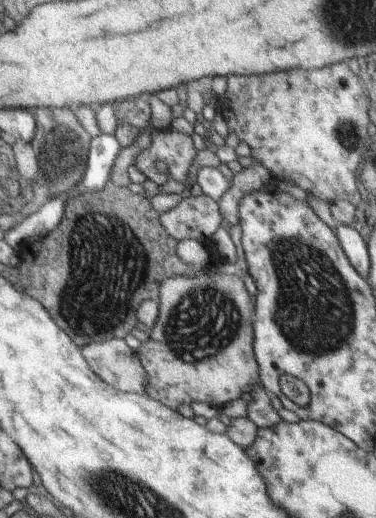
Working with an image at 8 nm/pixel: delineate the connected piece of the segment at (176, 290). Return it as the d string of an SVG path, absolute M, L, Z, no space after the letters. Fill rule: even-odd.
M213 269L203 270L193 277L171 277L162 282L161 289L158 293L157 303L157 318L155 319L153 326L147 330L150 341L141 343L140 348L133 351L139 359L141 366L145 369L145 372L147 372L147 385L144 386L144 390L147 392L148 397L162 402L166 407L170 407L170 409L174 411L177 410L179 405L189 406L191 402L195 401L206 402L209 406L219 409L223 403L239 398L238 396L242 392L249 392L253 385L261 385L261 380L259 380L259 366L257 365L253 351L254 303L251 302L251 299L245 290L242 278L224 272L215 273Z

